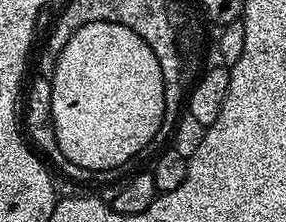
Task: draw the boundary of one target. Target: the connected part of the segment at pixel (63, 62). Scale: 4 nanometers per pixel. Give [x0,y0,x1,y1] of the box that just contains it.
[50,22,164,172]

